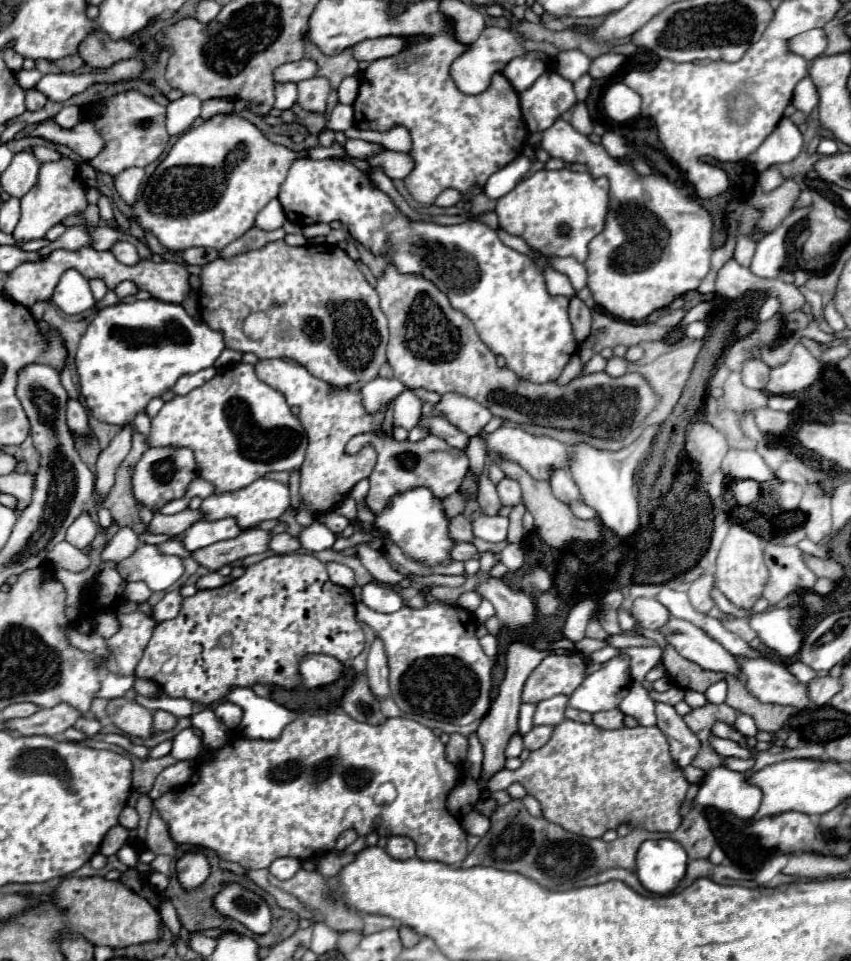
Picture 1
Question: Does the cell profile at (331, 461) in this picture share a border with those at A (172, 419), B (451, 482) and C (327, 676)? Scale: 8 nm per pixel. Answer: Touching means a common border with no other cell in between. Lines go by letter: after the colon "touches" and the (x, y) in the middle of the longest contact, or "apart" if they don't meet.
A: touches (271, 387)
B: touches (363, 433)
C: apart

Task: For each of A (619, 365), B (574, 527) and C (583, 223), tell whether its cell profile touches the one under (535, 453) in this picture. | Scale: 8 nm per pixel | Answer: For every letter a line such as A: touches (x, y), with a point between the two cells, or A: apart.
A: apart
B: touches (524, 469)
C: apart

